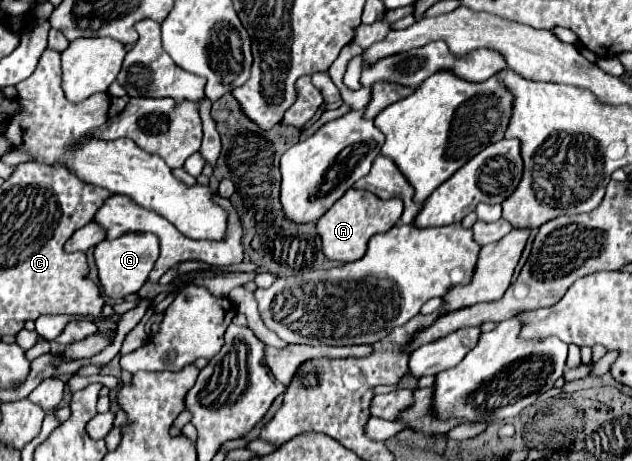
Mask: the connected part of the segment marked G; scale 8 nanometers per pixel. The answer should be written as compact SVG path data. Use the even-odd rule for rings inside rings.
M125 233L117 239L101 241L95 247L93 257L103 291L113 299L123 299L145 285L147 275L159 257L159 241L153 233Z

